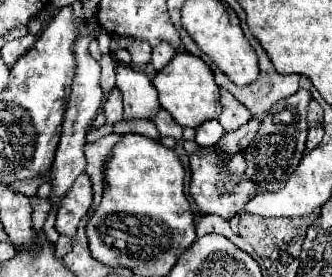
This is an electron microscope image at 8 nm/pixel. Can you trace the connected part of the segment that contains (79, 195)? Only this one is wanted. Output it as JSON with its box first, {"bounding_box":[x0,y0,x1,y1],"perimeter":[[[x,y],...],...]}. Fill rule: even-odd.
{"bounding_box":[55,174,93,238],"perimeter":[[[81,174],[75,180],[71,192],[65,196],[61,210],[57,212],[57,224],[55,224],[57,232],[73,238],[73,234],[77,234],[77,224],[87,214],[91,202],[93,202],[93,192],[89,176]]]}

